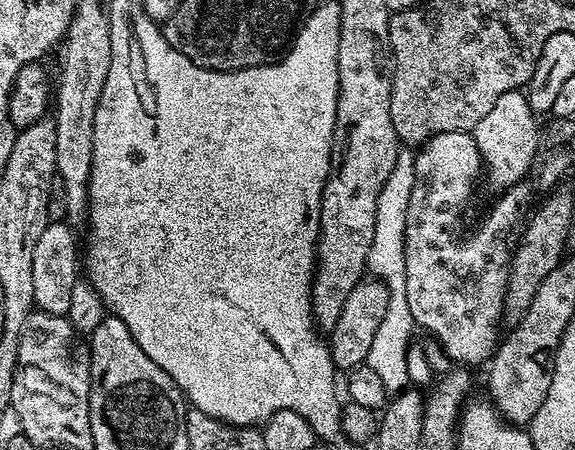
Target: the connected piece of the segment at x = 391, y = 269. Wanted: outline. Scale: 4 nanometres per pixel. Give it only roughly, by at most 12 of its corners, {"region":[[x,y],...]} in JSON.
{"region":[[397,151],[377,197],[368,273],[389,289],[368,366],[390,396],[410,385],[415,327],[405,233],[414,151]]}

